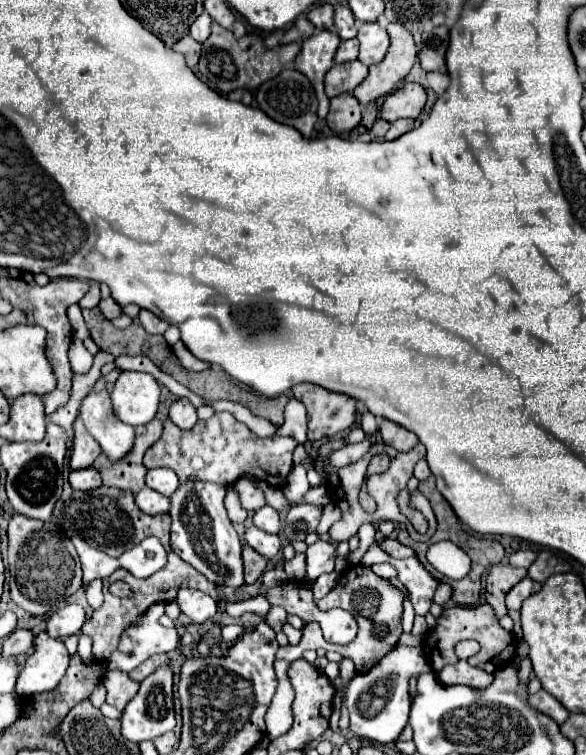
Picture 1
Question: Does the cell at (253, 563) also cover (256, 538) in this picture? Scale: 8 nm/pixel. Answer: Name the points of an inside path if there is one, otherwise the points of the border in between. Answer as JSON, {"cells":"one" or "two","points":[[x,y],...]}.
{"cells":"two","points":[[248,546],[254,548],[254,550],[256,550],[258,554],[261,554],[265,559],[268,559],[271,563]]}

